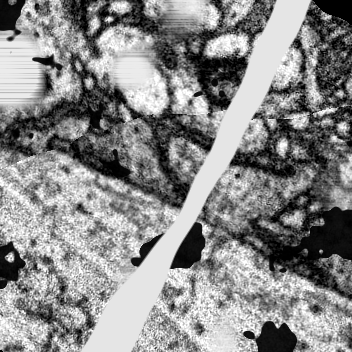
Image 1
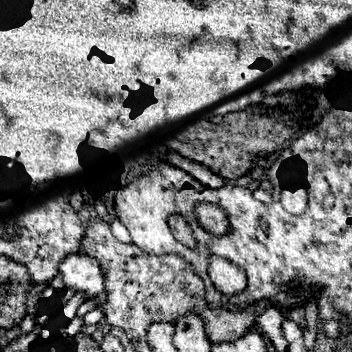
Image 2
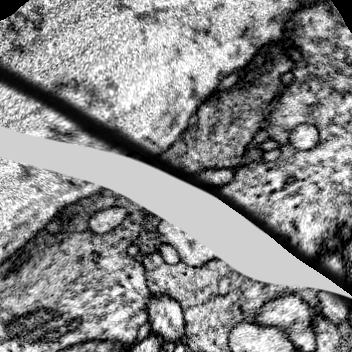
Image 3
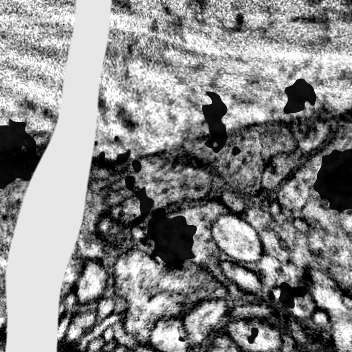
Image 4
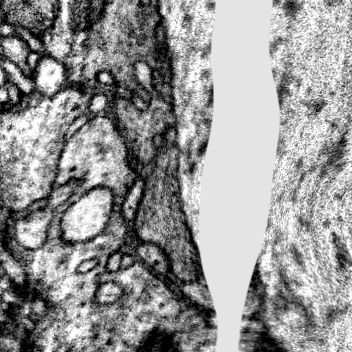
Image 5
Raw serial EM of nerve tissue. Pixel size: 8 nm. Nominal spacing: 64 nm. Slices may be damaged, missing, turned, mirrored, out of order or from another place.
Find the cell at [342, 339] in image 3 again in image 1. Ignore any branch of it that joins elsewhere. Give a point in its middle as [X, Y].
[237, 3]

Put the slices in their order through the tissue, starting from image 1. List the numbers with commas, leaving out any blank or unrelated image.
1, 4, 5, 2, 3

